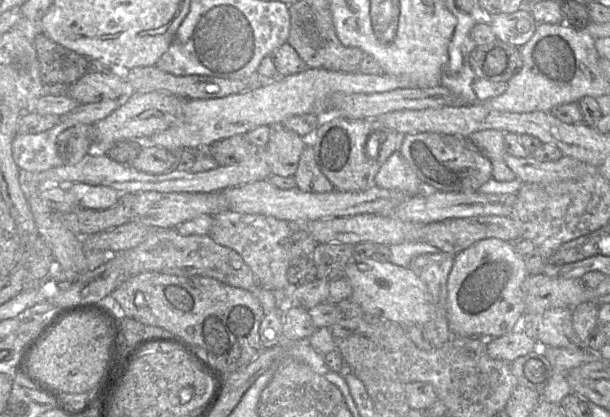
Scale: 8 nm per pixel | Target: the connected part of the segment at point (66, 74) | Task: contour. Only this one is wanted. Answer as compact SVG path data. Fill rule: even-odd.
M44 33L38 34L33 44L45 85L71 85L88 73L88 58L54 42Z

